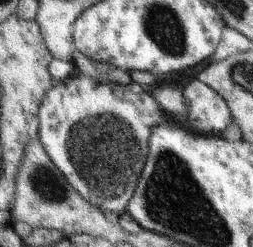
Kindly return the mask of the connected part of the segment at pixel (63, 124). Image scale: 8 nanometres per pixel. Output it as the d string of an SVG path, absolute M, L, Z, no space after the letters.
M76 69L76 74L53 86L45 94L41 108L41 130L39 136L53 165L65 176L65 179L86 200L92 200L102 212L124 214L132 200L146 158L148 144L152 132L162 121L174 120L168 111L164 110L150 92L132 92L128 87L119 84L102 83L93 79L90 74Z

